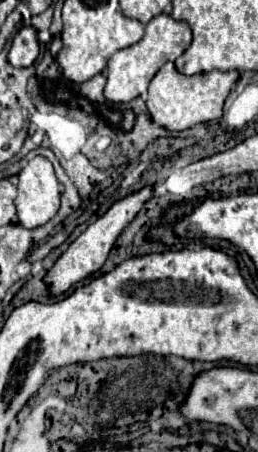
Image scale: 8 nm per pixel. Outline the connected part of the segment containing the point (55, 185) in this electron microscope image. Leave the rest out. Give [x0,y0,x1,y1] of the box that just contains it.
[17,156,59,228]

